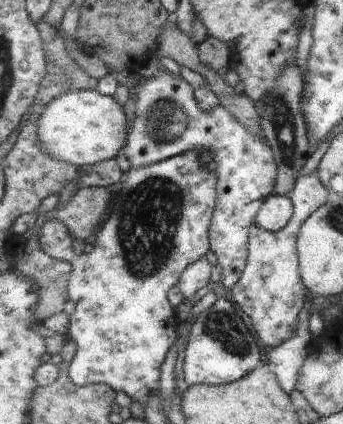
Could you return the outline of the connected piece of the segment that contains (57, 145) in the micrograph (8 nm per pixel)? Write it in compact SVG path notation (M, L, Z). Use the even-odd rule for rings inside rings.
M68 89L48 103L40 115L37 133L45 153L75 164L78 168L116 158L129 137L124 108L116 102L116 98L92 89Z

